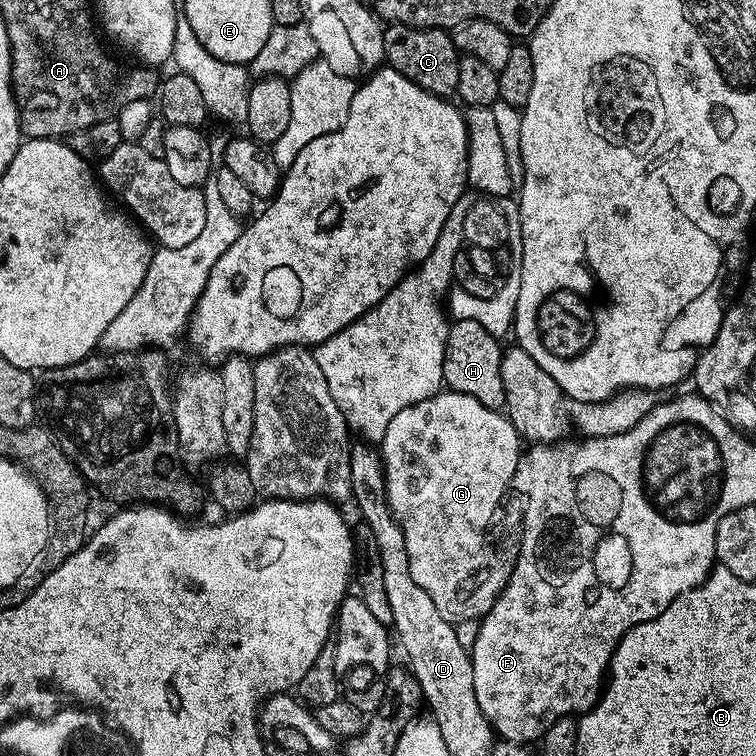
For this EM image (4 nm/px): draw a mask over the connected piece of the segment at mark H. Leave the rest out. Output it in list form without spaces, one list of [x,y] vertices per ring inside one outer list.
[[[457,320],[449,327],[446,338],[446,354],[444,355],[444,382],[451,391],[458,394],[470,394],[470,398],[478,398],[482,406],[504,408],[504,391],[502,390],[502,344],[497,337],[486,330],[486,326],[478,326],[478,322]]]

